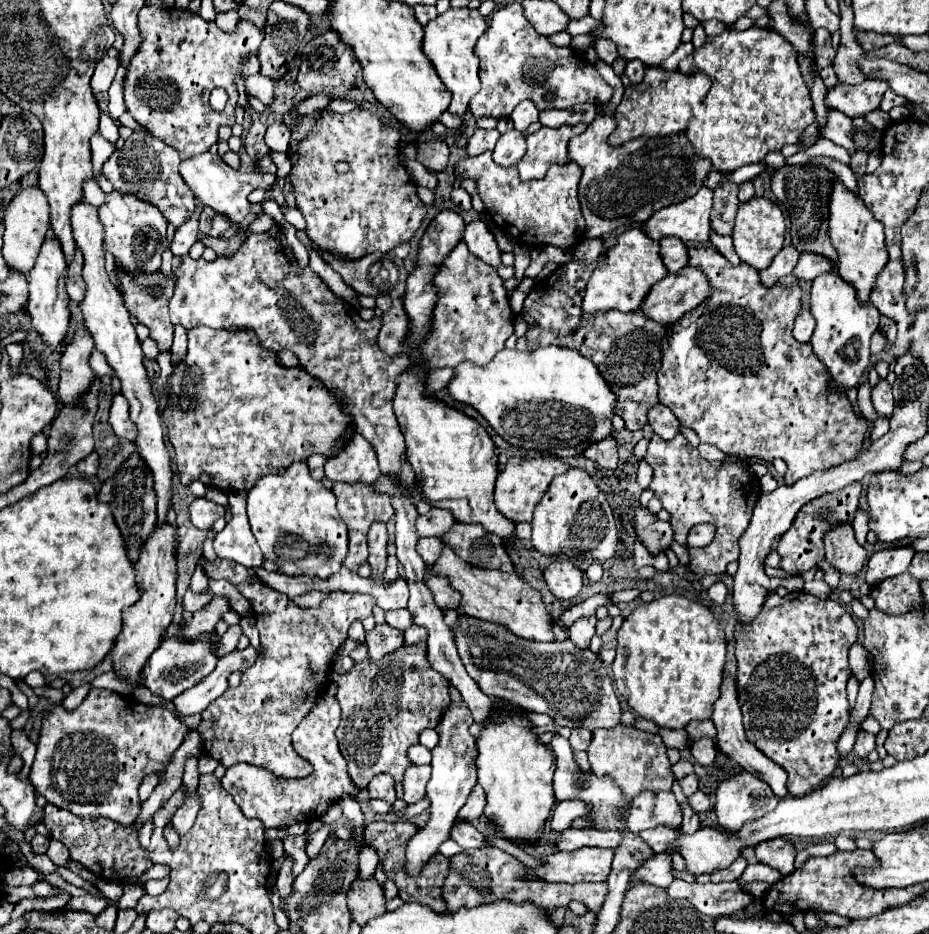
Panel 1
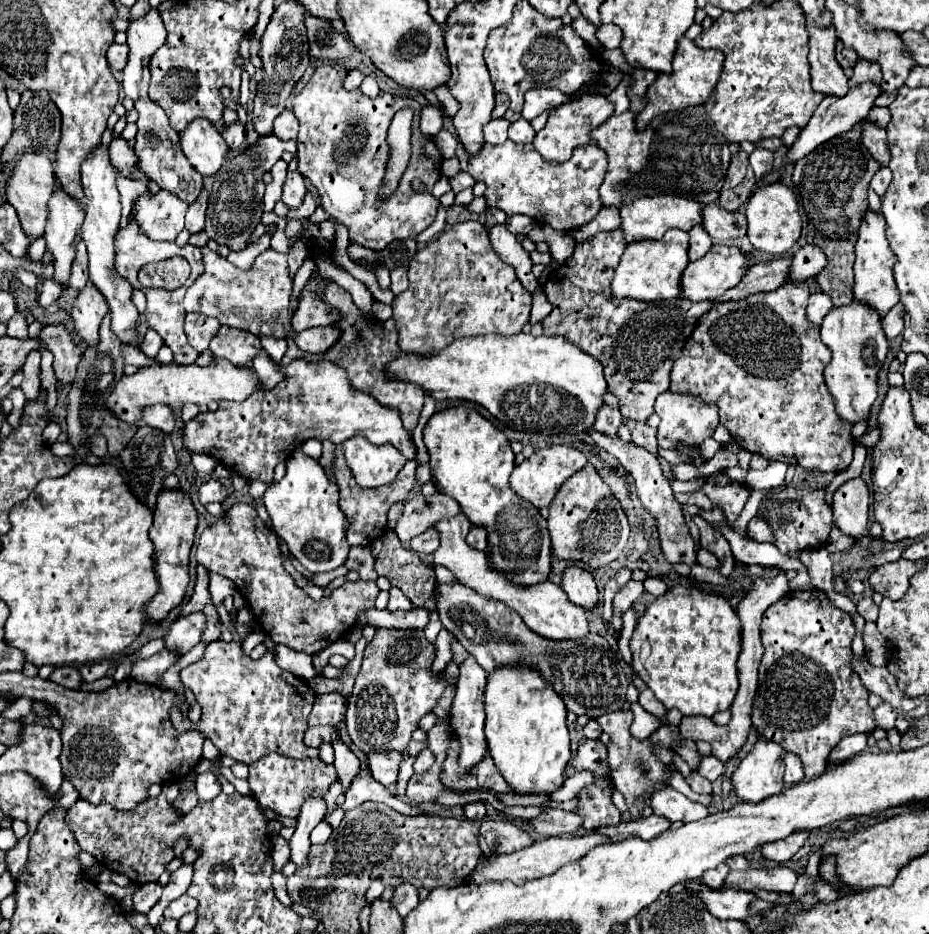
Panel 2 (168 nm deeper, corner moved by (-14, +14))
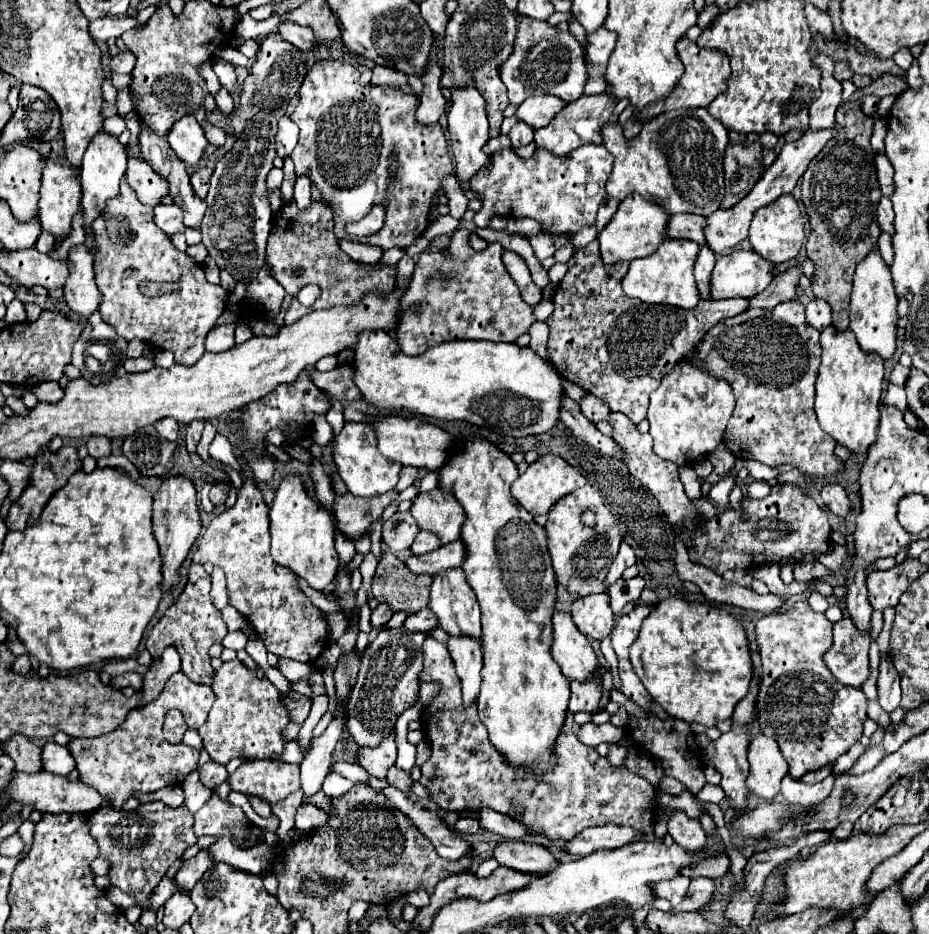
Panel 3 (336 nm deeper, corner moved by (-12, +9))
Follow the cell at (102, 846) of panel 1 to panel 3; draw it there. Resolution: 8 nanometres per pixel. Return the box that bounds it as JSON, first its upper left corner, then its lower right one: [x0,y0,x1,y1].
[88,801,196,903]

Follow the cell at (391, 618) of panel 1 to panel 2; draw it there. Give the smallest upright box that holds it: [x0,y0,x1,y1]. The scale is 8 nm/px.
[388,586,414,610]

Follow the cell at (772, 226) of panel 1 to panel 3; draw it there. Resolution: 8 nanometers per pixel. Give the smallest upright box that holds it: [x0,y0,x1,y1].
[748,195,804,263]

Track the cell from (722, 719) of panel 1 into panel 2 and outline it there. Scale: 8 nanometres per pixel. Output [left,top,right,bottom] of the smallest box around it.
[784,752,804,786]

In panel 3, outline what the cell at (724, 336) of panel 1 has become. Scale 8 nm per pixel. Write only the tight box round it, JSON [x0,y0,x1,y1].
[692,299,846,477]

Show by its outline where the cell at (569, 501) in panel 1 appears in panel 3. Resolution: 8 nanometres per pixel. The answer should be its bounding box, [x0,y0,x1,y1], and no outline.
[544,485,622,597]

